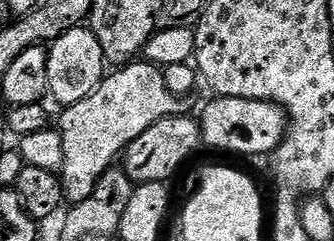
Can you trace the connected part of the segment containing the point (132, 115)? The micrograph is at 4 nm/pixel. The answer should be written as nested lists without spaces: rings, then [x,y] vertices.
[[[131,62],[125,67],[111,71],[103,76],[102,81],[96,86],[96,90],[92,90],[92,94],[88,94],[88,98],[80,98],[80,102],[67,104],[61,109],[60,131],[64,142],[64,166],[60,179],[65,199],[71,205],[84,202],[84,198],[88,198],[92,194],[92,190],[96,190],[103,174],[108,169],[115,167],[117,160],[114,159],[117,156],[119,159],[125,153],[127,146],[136,142],[136,138],[140,138],[140,134],[144,134],[144,130],[148,130],[148,126],[156,126],[156,122],[169,116],[183,115],[183,101],[176,94],[172,94],[172,90],[168,90],[162,69],[149,62],[138,63]]]

